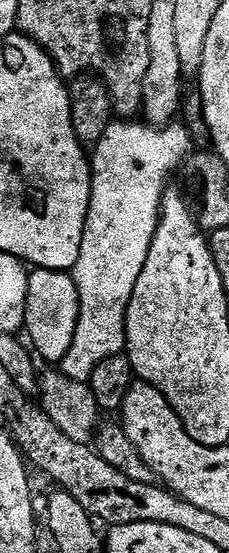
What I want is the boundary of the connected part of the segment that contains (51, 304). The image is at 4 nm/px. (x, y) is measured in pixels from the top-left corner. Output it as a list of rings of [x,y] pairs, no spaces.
[[[44,267],[32,270],[27,276],[27,304],[25,305],[25,335],[31,338],[30,346],[40,360],[48,359],[51,365],[58,364],[69,353],[79,320],[79,294],[74,278],[66,271],[50,271]]]

